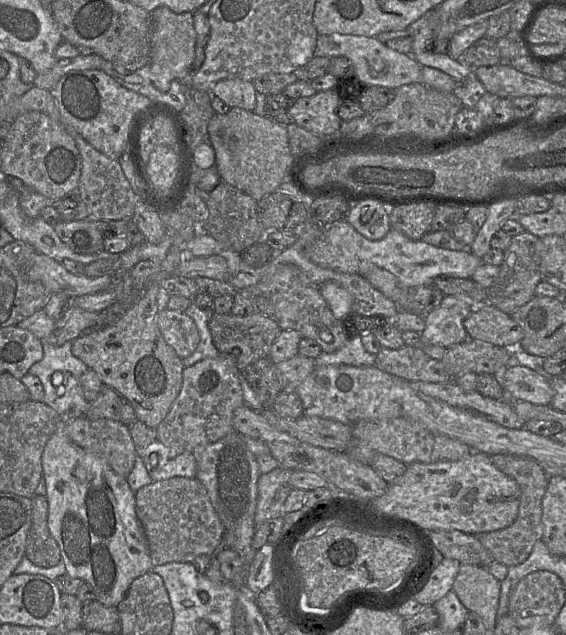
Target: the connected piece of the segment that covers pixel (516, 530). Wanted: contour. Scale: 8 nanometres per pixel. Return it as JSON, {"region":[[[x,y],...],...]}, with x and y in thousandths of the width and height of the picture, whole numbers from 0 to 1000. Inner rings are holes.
{"region":[[[901,715],[867,718],[871,731],[890,746],[906,753],[919,769],[919,794],[910,820],[898,830],[848,839],[841,847],[864,868],[873,883],[899,893],[924,887],[936,874],[943,857],[959,846],[958,787],[965,775],[970,750],[942,723]]]}

